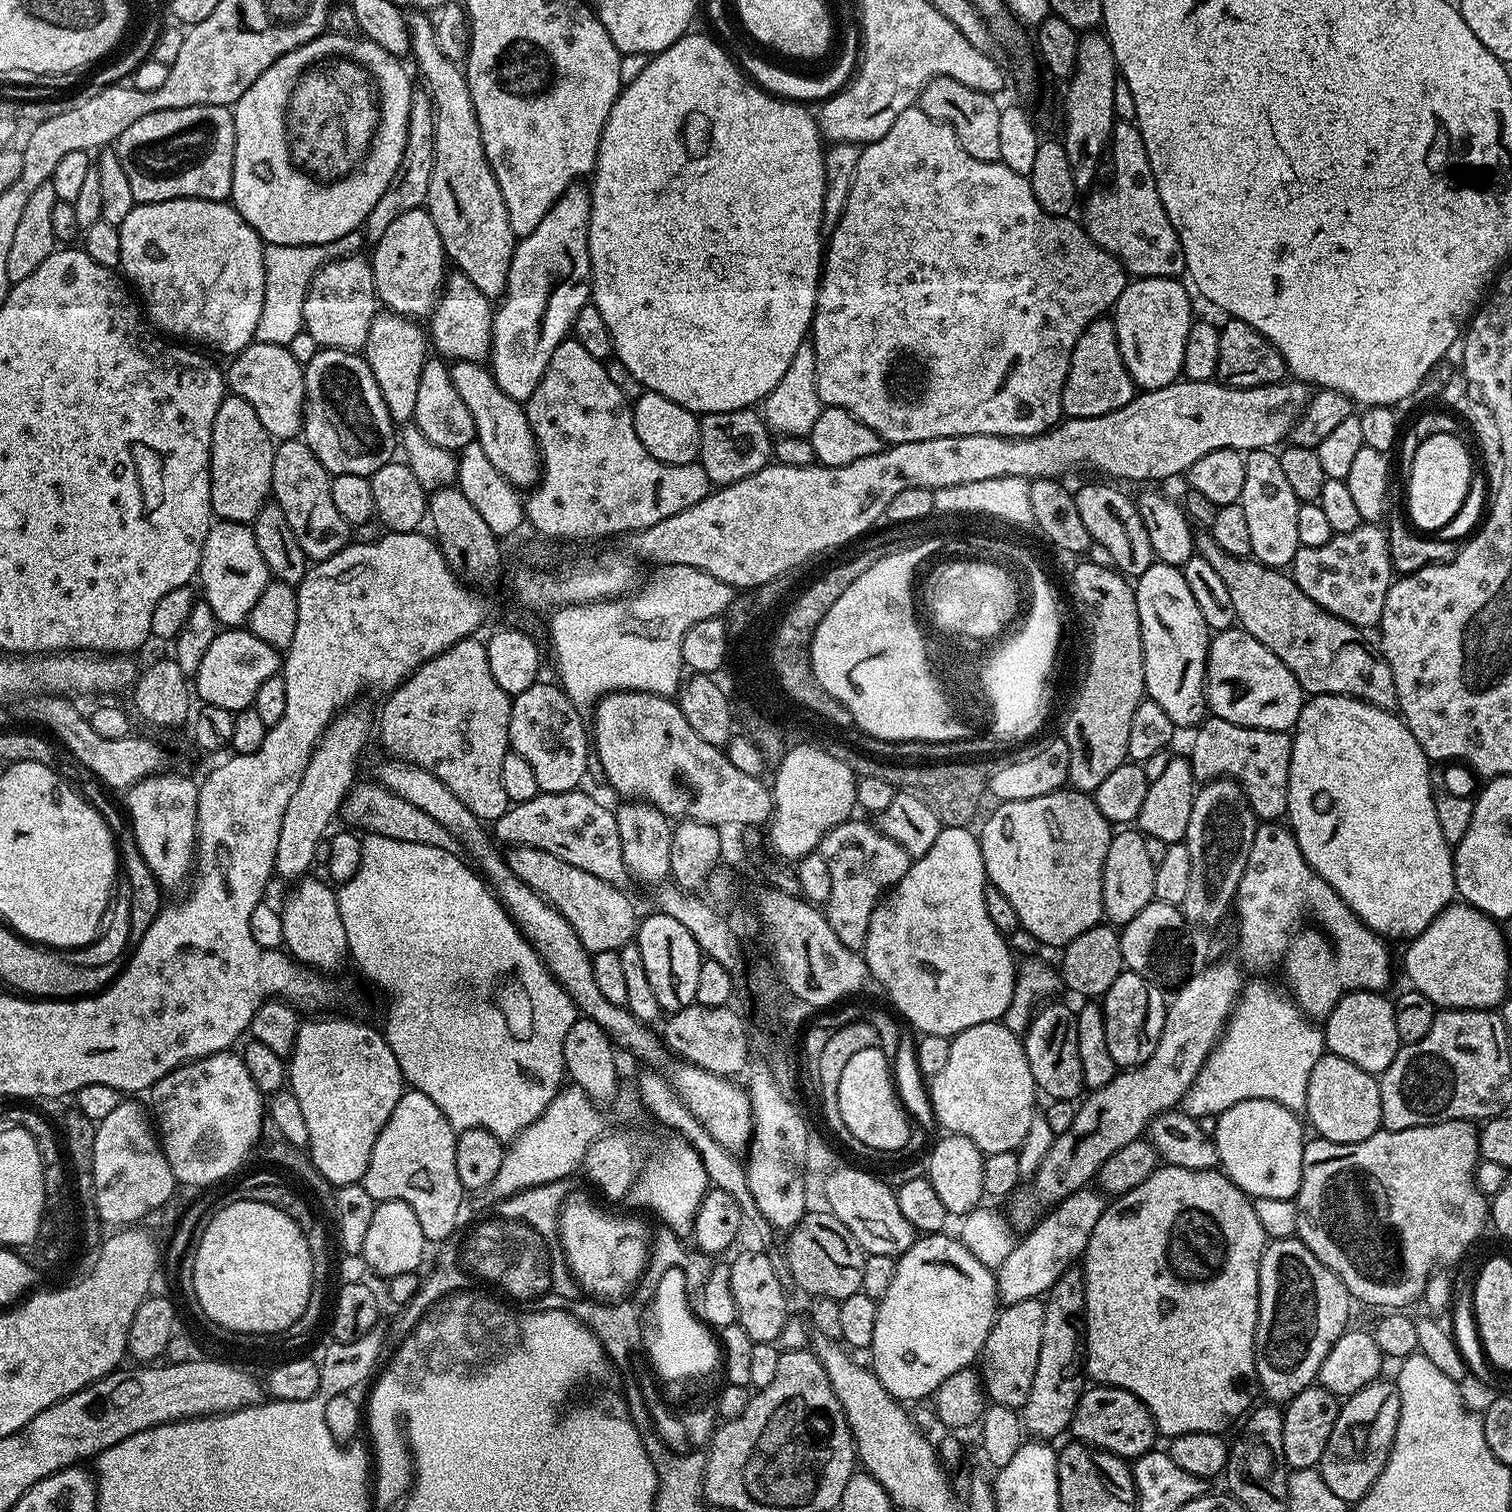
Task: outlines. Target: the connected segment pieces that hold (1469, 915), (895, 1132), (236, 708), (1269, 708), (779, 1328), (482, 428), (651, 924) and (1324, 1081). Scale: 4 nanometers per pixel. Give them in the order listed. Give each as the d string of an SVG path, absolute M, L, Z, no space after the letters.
M1453 902L1443 908L1430 926L1412 940L1407 941L1404 952L1404 972L1415 991L1426 994L1437 1009L1486 1008L1503 1005L1508 992L1508 944L1500 933L1501 925L1482 914L1477 908L1463 902Z
M877 1046L854 1054L854 1058L850 1058L850 1062L842 1069L842 1078L838 1082L838 1110L842 1114L842 1122L846 1122L846 1130L850 1130L850 1134L854 1134L854 1138L858 1138L858 1142L866 1142L866 1146L870 1146L873 1153L876 1154L896 1152L899 1148L906 1147L908 1139L912 1136L913 1128L910 1117L896 1091L889 1053L884 1053L882 1049L883 1047Z
M243 627L217 631L210 650L200 659L194 677L194 692L203 703L222 706L233 714L255 705L256 695L266 678L277 675L282 668L282 656L262 638Z
M1233 626L1224 632L1217 632L1211 637L1204 679L1204 698L1207 711L1226 722L1247 728L1278 730L1279 732L1295 729L1296 720L1300 717L1300 712L1306 703L1306 693L1294 678L1292 671L1273 652L1266 650L1266 646L1258 642L1258 638L1254 638L1239 626Z
M751 1250L739 1254L738 1258L728 1264L730 1270L730 1290L734 1293L736 1323L750 1334L753 1344L776 1344L785 1326L788 1325L788 1296L784 1293L784 1284L772 1265L772 1260L764 1252Z
M458 360L449 367L448 373L454 382L454 390L458 390L462 402L466 402L466 410L470 410L470 418L474 418L475 441L481 444L483 453L490 458L491 465L498 470L499 474L502 474L503 478L508 479L517 490L531 489L540 478L540 448L530 430L525 405L503 392L496 384L491 371L483 363L475 364L469 360Z
M653 911L653 916L648 916L639 921L634 943L638 950L642 950L642 963L646 965L646 978L650 978L650 987L653 988L655 996L658 997L661 1009L665 1013L671 1014L682 1010L686 1006L696 1003L696 991L698 990L698 970L702 953L698 942L694 942L694 934L682 926L682 922L670 918L665 912Z
M1326 1054L1314 1062L1314 1070L1310 1070L1310 1082L1306 1086L1306 1106L1304 1107L1307 1123L1321 1140L1338 1142L1339 1144L1358 1143L1381 1131L1382 1098L1380 1082L1373 1073L1354 1066L1354 1062L1346 1062L1346 1058Z

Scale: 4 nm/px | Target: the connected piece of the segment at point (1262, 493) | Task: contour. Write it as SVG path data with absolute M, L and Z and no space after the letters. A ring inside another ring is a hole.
M1257 450L1245 455L1246 486L1242 486L1242 494L1238 503L1246 510L1246 526L1250 530L1250 546L1252 556L1268 568L1287 569L1291 565L1294 554L1300 549L1298 542L1298 510L1302 501L1290 490L1290 481L1283 474L1280 457L1272 450Z

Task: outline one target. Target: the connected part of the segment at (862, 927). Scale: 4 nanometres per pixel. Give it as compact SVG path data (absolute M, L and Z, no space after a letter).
M849 818L834 826L820 840L818 851L830 866L830 896L823 905L824 917L830 922L830 930L838 934L838 942L852 952L860 952L866 942L866 930L870 914L876 903L892 885L906 874L910 857L898 842L886 838L875 823Z

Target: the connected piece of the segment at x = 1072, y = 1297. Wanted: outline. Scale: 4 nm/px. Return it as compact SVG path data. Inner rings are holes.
M1083 1267L1067 1268L1062 1278L1050 1286L1043 1302L1042 1350L1038 1354L1038 1371L1034 1374L1034 1386L1030 1386L1030 1398L1022 1409L1024 1431L1032 1438L1052 1438L1048 1436L1067 1433L1080 1401L1080 1393L1086 1387L1086 1376L1082 1371L1082 1317L1086 1306Z

